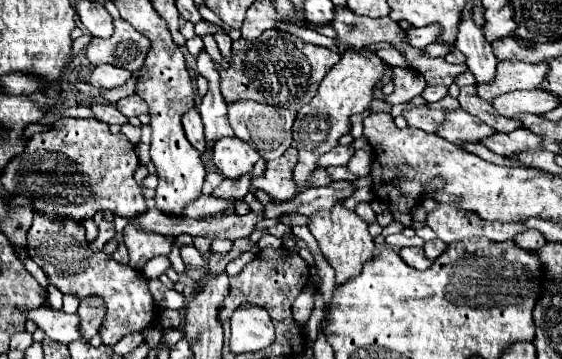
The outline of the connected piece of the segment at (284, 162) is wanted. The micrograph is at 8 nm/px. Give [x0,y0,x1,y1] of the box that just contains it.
[252,147,298,201]

